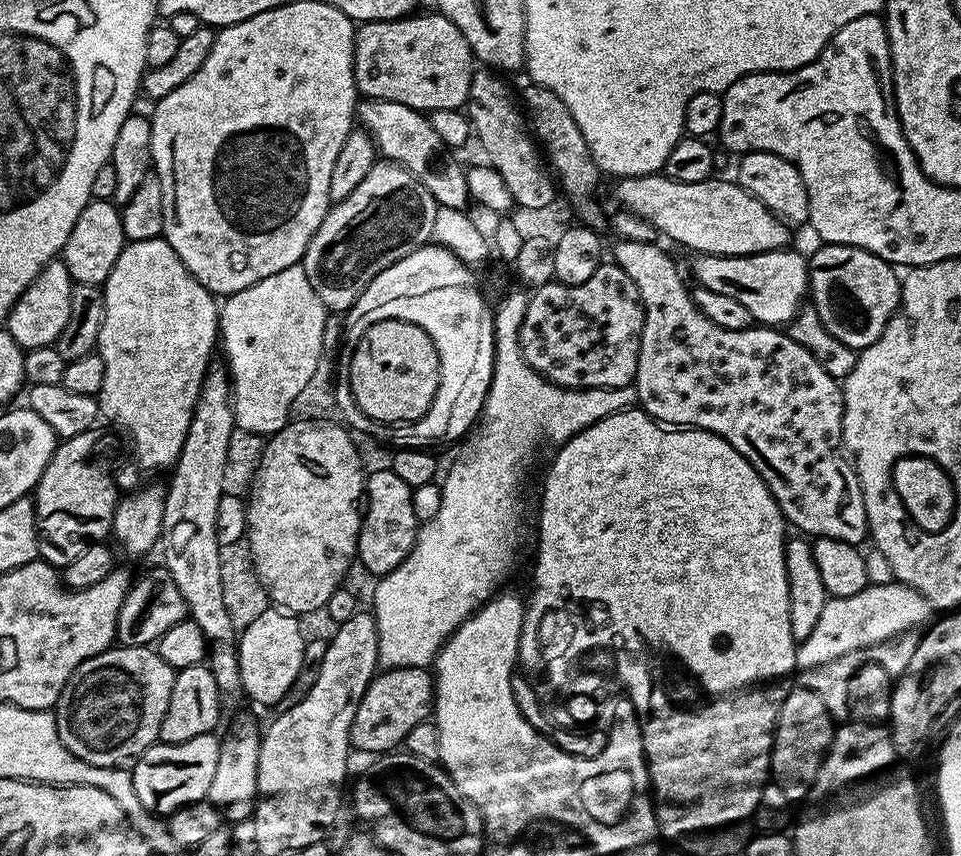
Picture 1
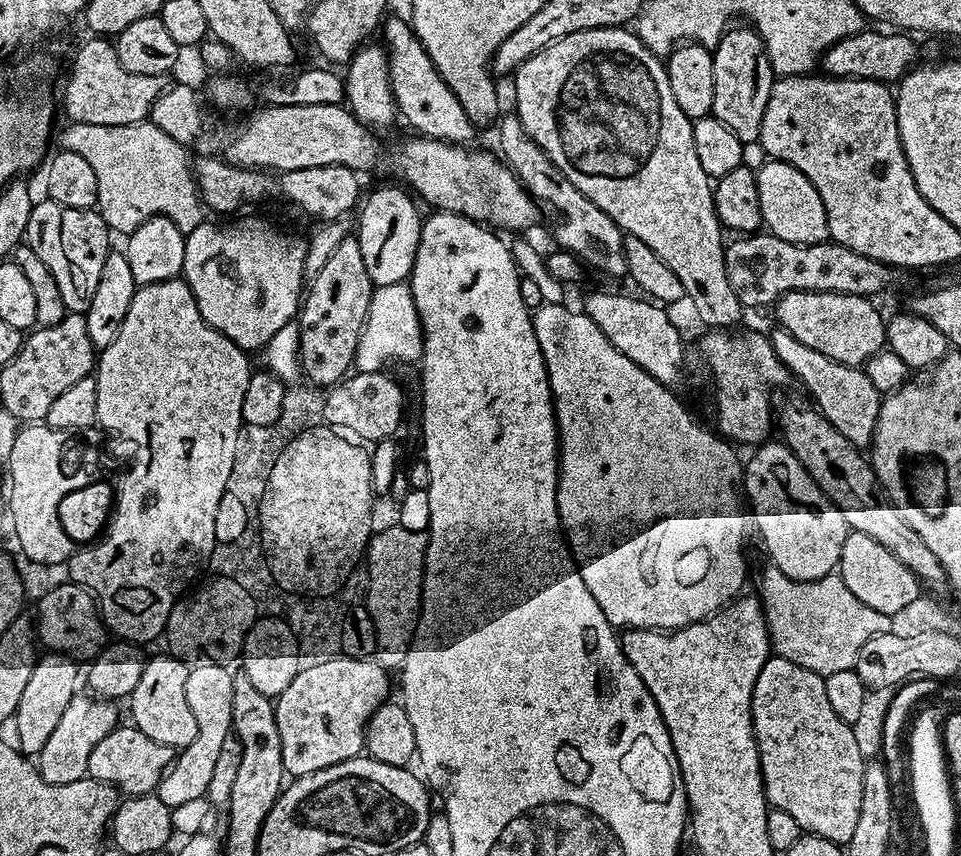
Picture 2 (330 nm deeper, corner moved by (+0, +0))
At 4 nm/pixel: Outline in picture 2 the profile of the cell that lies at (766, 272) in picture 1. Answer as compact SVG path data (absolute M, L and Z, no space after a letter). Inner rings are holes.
M791 292L777 300L775 323L786 329L802 346L818 350L839 364L862 366L886 344L886 320L880 317L867 296L851 296L837 292Z

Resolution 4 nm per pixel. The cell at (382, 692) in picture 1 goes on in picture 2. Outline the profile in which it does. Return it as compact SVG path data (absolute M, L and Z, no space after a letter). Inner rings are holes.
M343 654L323 660L321 664L301 667L294 682L290 682L290 686L286 686L286 690L274 700L285 773L292 778L309 776L312 772L326 770L338 762L361 755L366 748L368 720L389 699L388 676L389 669L383 668L375 658L359 660Z

